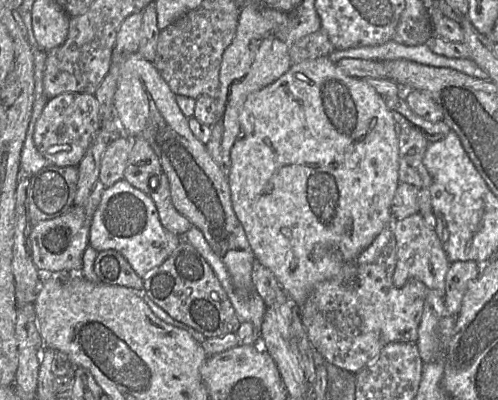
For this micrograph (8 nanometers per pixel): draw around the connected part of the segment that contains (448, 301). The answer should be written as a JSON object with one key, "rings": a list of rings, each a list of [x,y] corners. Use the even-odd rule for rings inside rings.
{"rings":[[[456,261],[449,264],[445,276],[444,305],[445,316],[457,314],[461,308],[463,296],[468,286],[478,278],[482,269],[479,263]]]}

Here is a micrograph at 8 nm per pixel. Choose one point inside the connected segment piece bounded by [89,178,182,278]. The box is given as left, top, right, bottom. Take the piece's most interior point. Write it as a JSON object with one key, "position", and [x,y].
{"position":[126,220]}

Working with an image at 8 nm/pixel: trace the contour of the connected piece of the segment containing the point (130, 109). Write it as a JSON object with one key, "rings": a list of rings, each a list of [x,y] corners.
{"rings":[[[138,51],[122,62],[113,104],[123,134],[131,139],[145,139],[155,152],[168,178],[174,207],[203,233],[227,268],[235,288],[242,293],[254,290],[252,268],[255,256],[233,210],[228,176],[212,159],[205,144],[191,132],[189,119],[181,112],[175,94],[154,64]]]}

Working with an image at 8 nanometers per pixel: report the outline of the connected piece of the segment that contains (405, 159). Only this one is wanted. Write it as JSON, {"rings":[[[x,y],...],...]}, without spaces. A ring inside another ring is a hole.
{"rings":[[[401,127],[399,131],[399,182],[427,189],[431,185],[431,176],[423,159],[429,142],[421,133],[410,127]]]}

